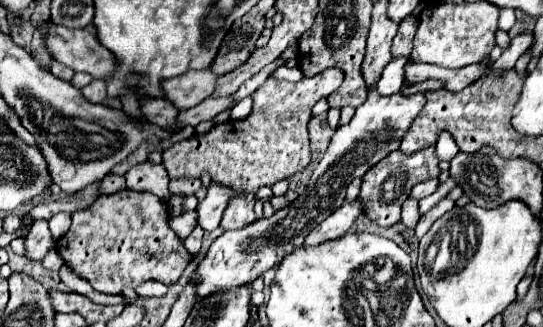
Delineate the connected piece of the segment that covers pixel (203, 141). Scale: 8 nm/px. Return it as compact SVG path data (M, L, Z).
M328 68L314 78L302 78L300 82L278 82L268 78L254 94L254 112L238 122L216 124L206 136L186 138L186 144L172 144L162 152L164 168L170 178L198 178L200 172L208 170L212 182L228 186L238 192L226 212L224 230L236 230L258 220L254 214L254 192L260 186L274 186L278 180L290 178L310 164L310 138L308 120L312 108L320 98L330 96L342 84L342 72Z

